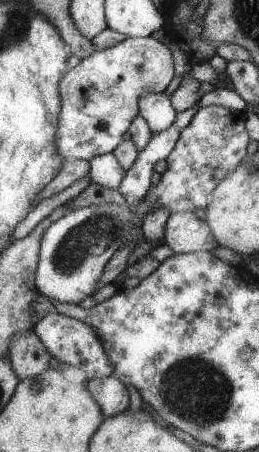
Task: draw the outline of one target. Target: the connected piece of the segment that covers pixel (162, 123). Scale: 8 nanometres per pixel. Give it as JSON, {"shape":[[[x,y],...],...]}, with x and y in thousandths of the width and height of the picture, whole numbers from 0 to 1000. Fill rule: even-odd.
{"shape":[[[622,206],[560,208],[529,217],[533,252],[568,270],[587,296],[637,288],[668,274],[683,261],[676,243],[653,223],[653,217]]]}

